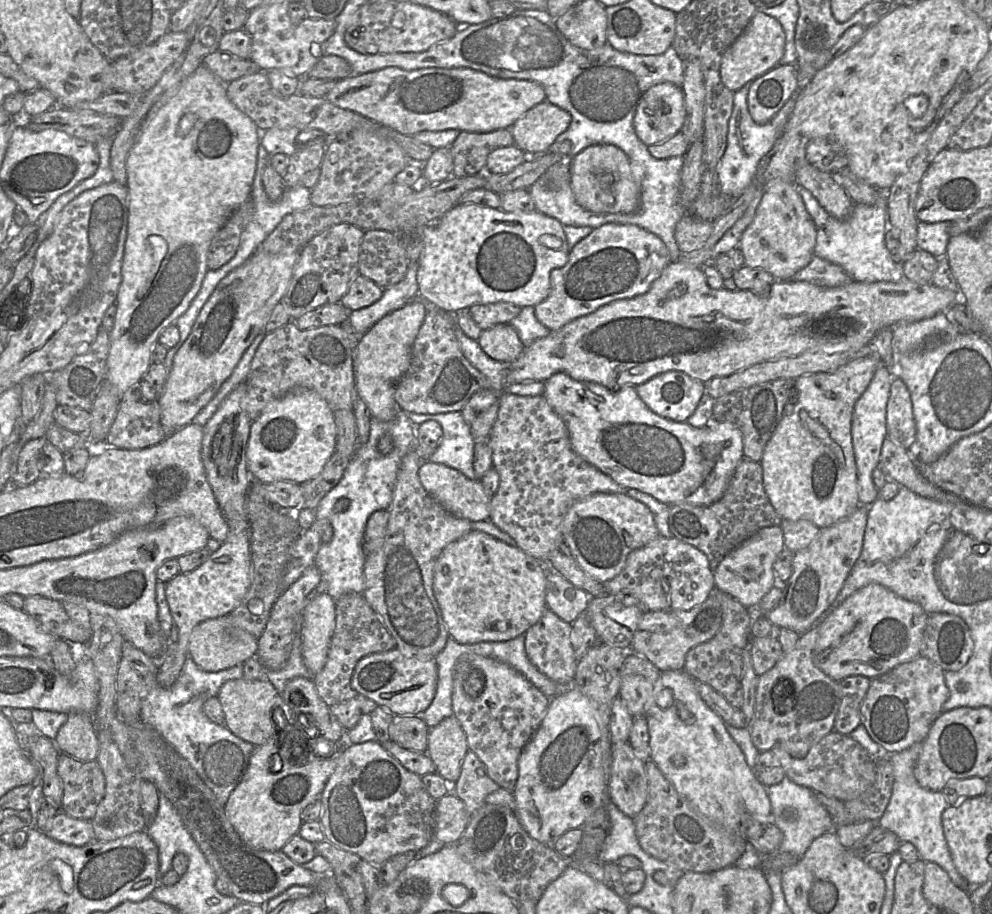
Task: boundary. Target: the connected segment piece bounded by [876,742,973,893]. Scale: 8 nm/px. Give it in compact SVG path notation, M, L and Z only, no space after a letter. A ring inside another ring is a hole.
M918 742L901 752L889 755L894 767L892 796L884 814L876 823L895 833L901 842L912 843L917 848L921 860L938 864L948 873L956 886L970 893L973 887L968 885L956 869L943 831L942 814L950 804L942 791L923 788L914 775L922 750L923 742Z

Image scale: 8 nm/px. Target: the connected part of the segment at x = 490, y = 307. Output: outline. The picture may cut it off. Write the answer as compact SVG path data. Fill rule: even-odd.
M506 302L474 305L467 310L482 331L498 324L509 324L520 311L520 307Z

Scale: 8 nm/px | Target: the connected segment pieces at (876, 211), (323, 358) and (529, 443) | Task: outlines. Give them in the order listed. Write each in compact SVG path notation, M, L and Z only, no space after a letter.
M799 187L799 193L816 226L815 255L840 266L858 282L897 282L904 277L903 264L892 259L885 245L889 190L878 190L878 199L873 205L854 203L850 215L844 220L831 216L806 188Z
M295 321L266 334L258 347L245 380L245 394L240 406L251 421L255 420L264 408L273 400L299 389L312 390L318 393L332 411L352 410L358 397L354 373L354 350L360 336L353 337L341 325L328 325L315 329L302 330Z
M502 392L498 404L498 414L489 441L493 468L500 476L500 483L490 501L489 520L511 536L518 548L548 566L547 558L550 552L563 541L562 522L574 503L594 494L626 493L628 489L616 483L574 451L564 421L554 412L543 395L519 396Z

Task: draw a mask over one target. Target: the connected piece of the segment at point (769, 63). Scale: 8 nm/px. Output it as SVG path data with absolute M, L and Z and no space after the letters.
M757 11L743 33L725 51L720 66L723 84L732 92L748 82L768 73L779 65L784 54L786 36L782 25L775 18Z

